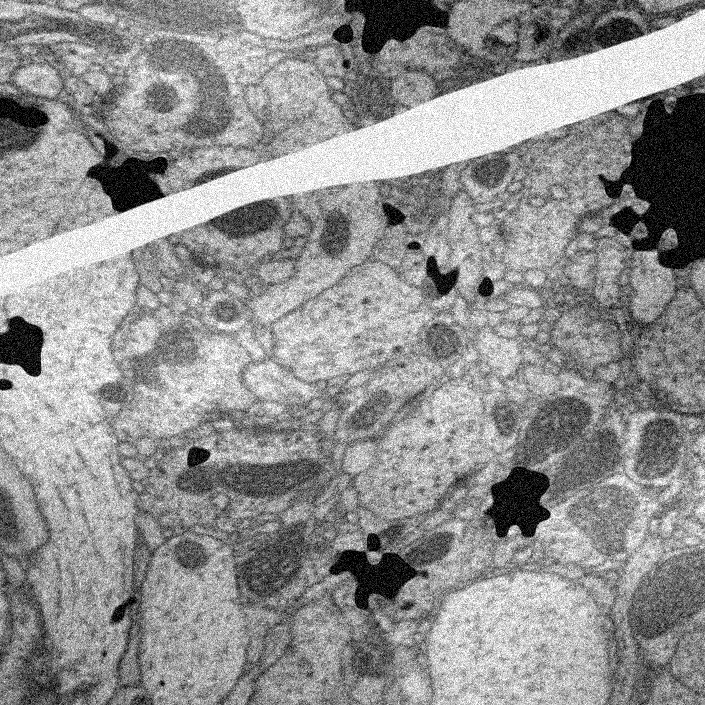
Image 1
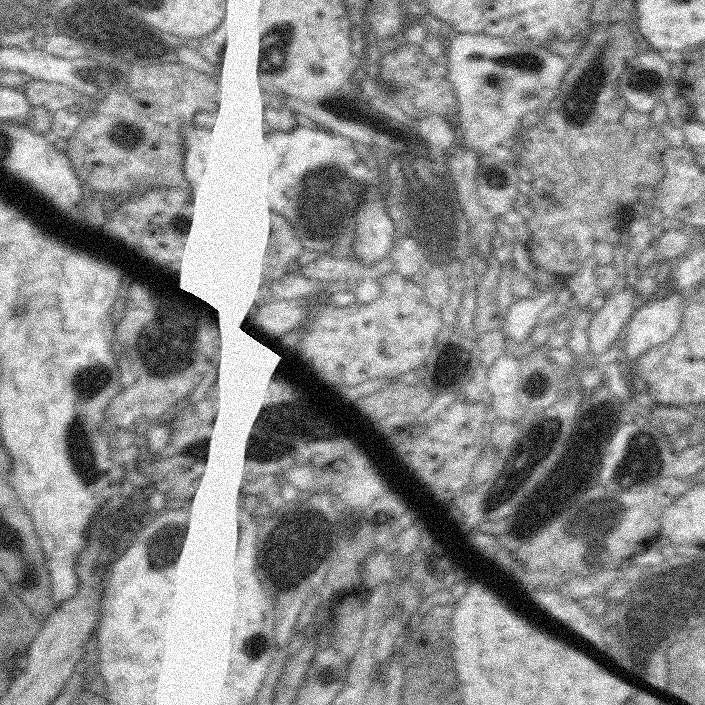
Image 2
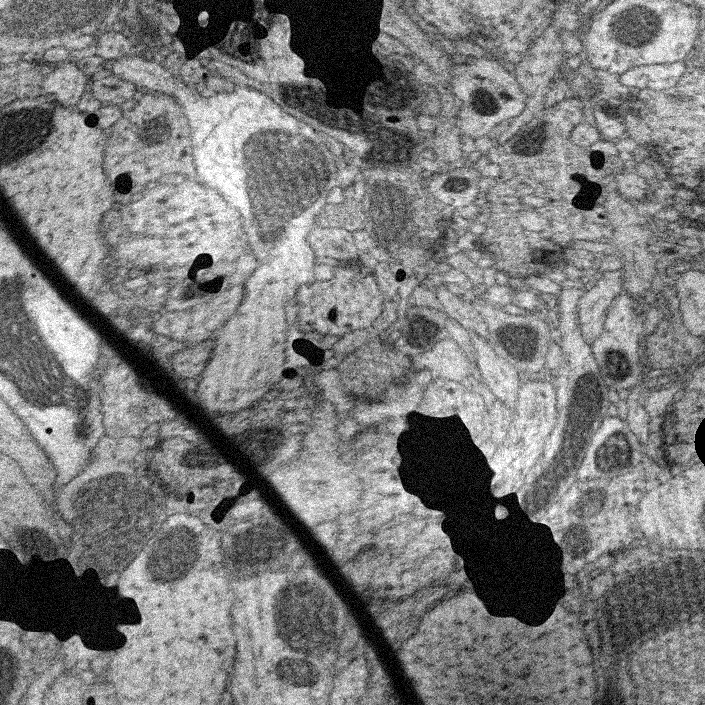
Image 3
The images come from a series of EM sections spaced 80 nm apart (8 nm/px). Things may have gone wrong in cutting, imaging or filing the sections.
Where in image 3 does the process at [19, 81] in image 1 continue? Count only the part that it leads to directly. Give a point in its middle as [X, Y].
[66, 81]

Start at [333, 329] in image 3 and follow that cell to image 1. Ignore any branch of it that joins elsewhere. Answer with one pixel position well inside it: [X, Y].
[373, 317]

